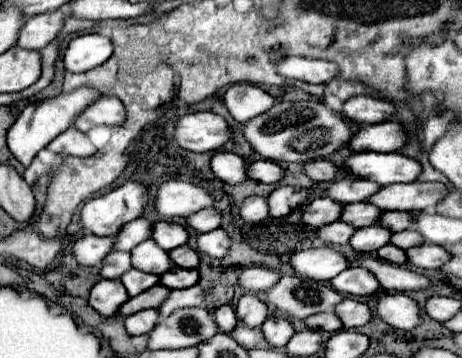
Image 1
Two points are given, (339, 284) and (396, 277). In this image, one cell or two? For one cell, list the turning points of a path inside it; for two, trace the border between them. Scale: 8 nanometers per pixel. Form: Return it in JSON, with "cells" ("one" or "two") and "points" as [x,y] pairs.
{"cells":"two","points":[[360,266],[363,269],[369,270],[378,279],[379,285],[381,287]]}

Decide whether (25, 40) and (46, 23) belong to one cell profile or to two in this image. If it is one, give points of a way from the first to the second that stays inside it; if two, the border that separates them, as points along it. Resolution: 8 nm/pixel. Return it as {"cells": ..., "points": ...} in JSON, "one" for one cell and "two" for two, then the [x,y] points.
{"cells":"one","points":[[39,36]]}

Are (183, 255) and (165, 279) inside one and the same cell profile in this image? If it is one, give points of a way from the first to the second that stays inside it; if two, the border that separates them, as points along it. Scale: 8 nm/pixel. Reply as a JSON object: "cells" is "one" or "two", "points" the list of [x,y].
{"cells":"two","points":[[173,265],[179,266],[180,268],[196,269]]}

